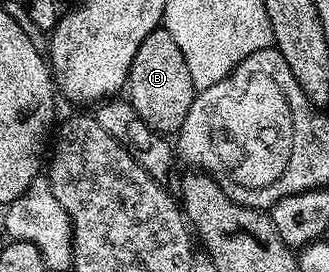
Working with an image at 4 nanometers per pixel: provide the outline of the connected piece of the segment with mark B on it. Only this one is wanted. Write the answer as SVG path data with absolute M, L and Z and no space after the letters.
M162 29L149 33L149 37L141 41L141 49L137 49L137 57L133 57L125 88L126 98L141 121L160 136L170 131L171 134L177 133L185 117L189 117L196 94L193 77L189 77L189 65L185 65L185 57L181 49L177 49L177 41Z

